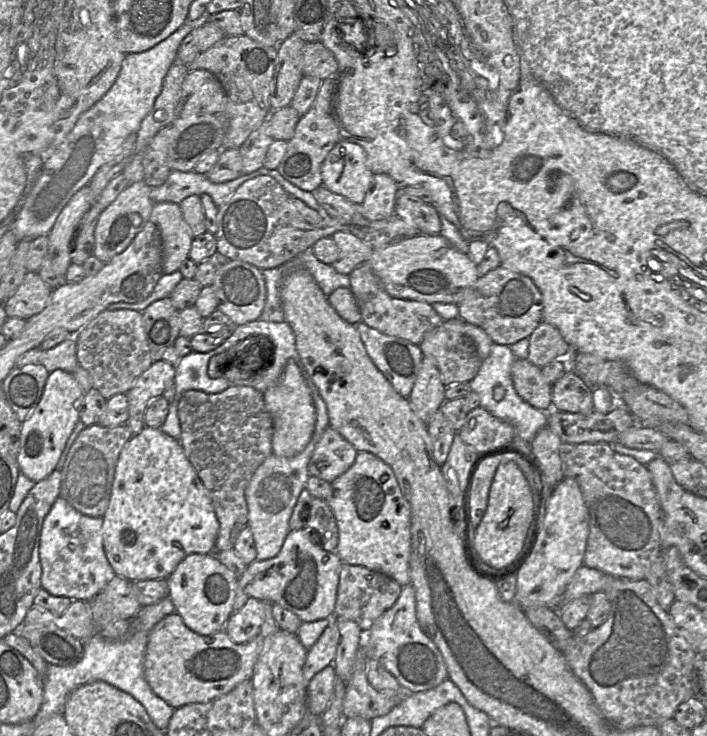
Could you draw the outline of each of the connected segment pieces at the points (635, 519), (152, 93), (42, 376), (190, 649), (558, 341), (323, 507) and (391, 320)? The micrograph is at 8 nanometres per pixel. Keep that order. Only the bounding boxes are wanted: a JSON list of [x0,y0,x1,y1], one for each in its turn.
[[560,443,662,579],[10,22,192,241],[1,364,49,422],[144,602,278,709],[528,321,572,368],[305,498,339,553],[349,263,444,345]]

